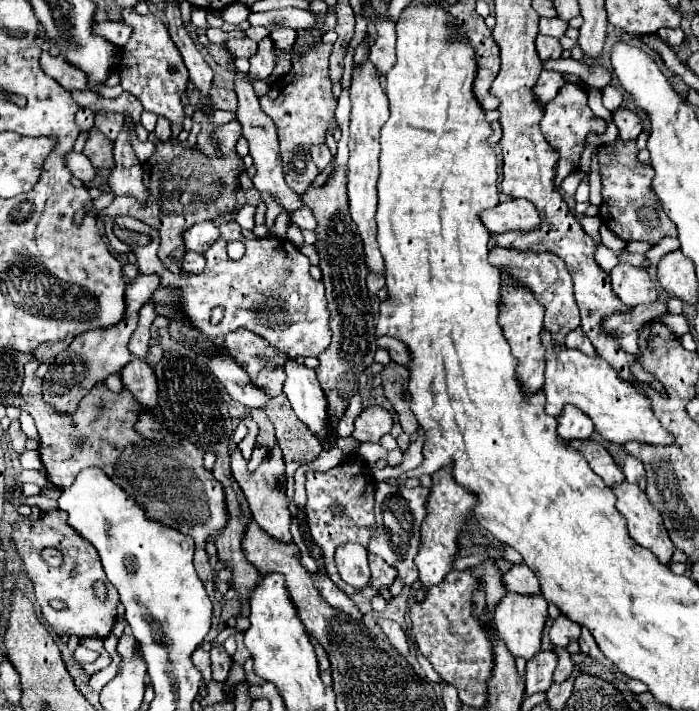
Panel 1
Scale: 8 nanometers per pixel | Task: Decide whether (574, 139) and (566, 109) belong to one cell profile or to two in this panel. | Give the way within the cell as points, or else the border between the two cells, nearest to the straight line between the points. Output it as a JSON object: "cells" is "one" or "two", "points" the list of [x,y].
{"cells":"one","points":[[562,125]]}

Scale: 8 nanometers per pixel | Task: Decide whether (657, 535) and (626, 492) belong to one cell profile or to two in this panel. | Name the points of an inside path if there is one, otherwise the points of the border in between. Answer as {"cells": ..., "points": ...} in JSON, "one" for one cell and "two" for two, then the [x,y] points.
{"cells":"one","points":[[635,507]]}

